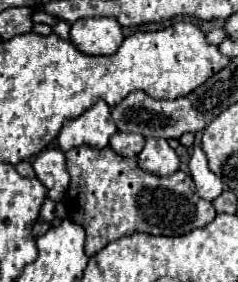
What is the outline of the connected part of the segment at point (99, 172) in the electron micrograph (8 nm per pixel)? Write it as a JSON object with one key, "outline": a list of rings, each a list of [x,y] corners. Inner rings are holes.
{"outline":[[[72,148],[66,152],[70,174],[70,188],[64,198],[68,218],[86,228],[86,254],[94,256],[112,240],[130,236],[134,232],[182,236],[194,228],[210,224],[216,216],[212,202],[196,194],[190,174],[176,172],[172,176],[154,176],[140,172],[134,158],[124,158],[112,148]]]}

